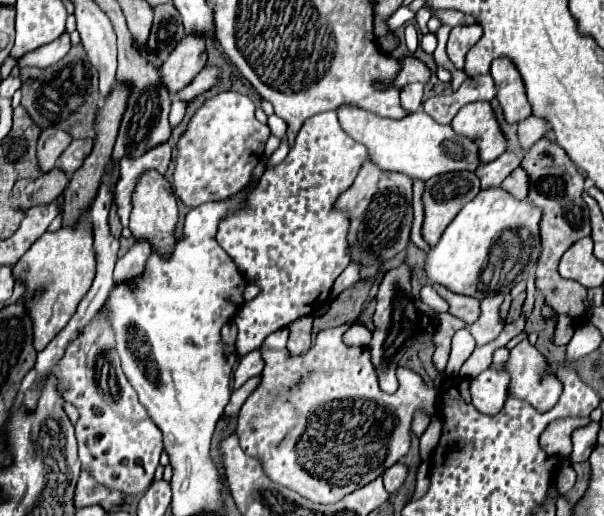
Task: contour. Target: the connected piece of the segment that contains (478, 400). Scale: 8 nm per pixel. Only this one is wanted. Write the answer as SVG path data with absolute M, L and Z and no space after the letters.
M502 369L482 371L478 377L472 379L470 395L472 405L478 411L486 415L496 415L508 397L508 375Z

